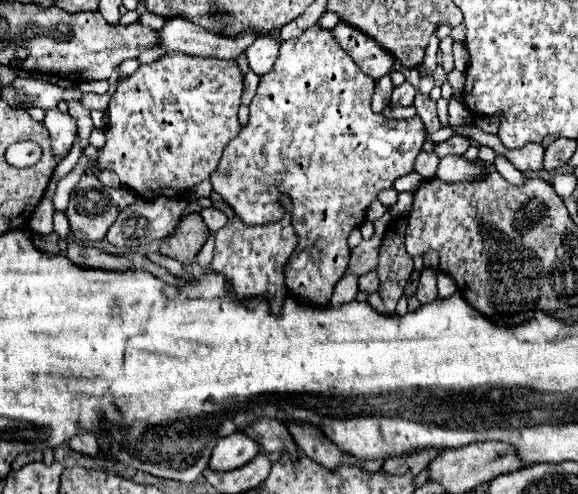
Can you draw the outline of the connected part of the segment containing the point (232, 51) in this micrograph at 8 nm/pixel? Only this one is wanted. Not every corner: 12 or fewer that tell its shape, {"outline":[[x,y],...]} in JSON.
{"outline":[[182,18],[158,30],[164,52],[238,58],[258,34],[216,36]]}

